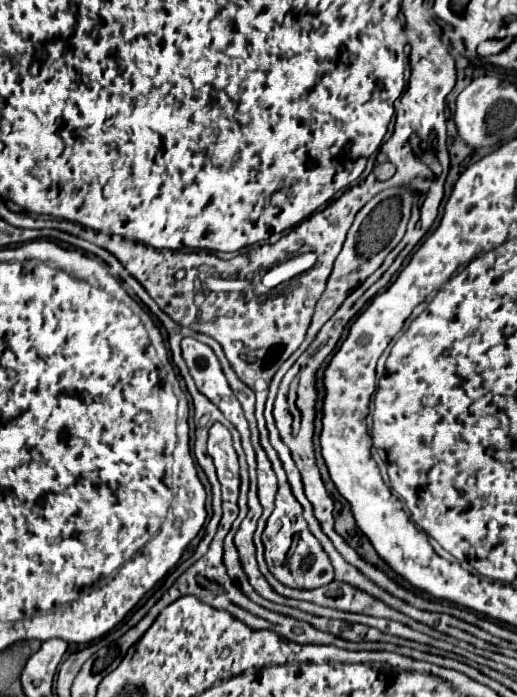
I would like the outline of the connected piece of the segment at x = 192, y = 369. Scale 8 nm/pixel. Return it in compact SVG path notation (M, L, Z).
M183 339L181 349L183 349L183 359L189 367L189 373L195 379L197 389L211 401L211 395L215 395L215 387L219 387L221 365L219 365L217 355L213 353L211 347L195 339Z

